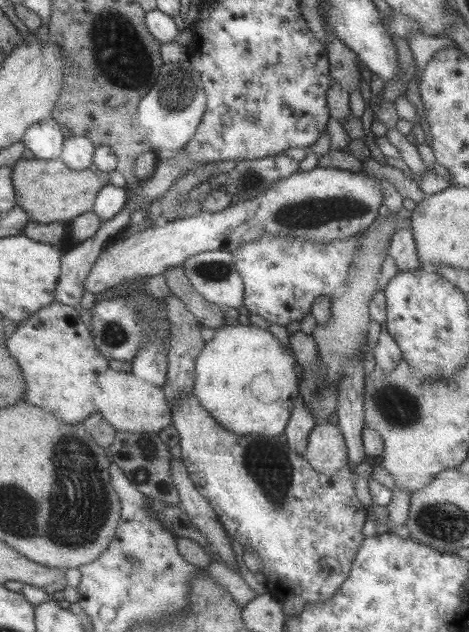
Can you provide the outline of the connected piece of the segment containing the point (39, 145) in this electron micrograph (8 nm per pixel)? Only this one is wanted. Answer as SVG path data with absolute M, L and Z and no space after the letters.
M49 120L34 123L24 131L20 141L26 149L26 155L50 160L58 157L62 149L62 128Z

